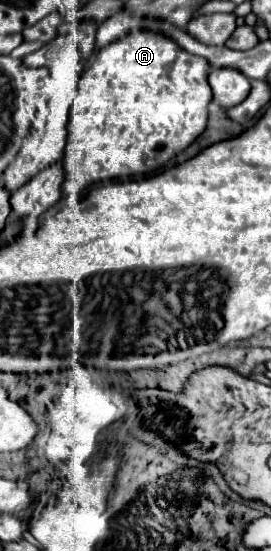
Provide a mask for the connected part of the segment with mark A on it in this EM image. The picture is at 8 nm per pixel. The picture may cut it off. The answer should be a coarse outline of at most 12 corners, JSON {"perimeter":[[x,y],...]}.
{"perimeter":[[147,29],[79,79],[65,195],[207,125],[203,57]]}

